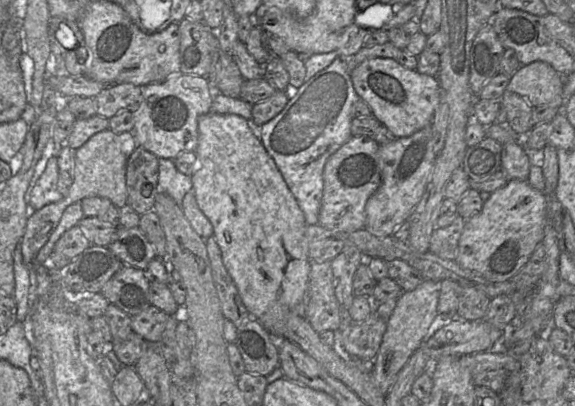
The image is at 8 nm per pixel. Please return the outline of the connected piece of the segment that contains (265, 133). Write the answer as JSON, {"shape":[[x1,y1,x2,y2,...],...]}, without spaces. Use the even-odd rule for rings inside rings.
{"shape":[[336,58,298,89,291,89,288,85,285,91,289,100,284,109,258,128,264,148,296,198,308,225,318,224,325,163,352,137,353,105,360,97,354,89,346,65,346,58]]}

